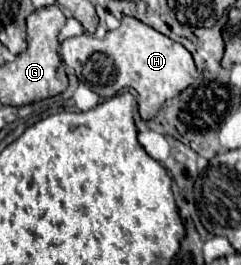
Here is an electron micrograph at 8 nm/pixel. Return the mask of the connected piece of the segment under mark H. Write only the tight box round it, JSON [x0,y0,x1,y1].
[61,16,199,120]

